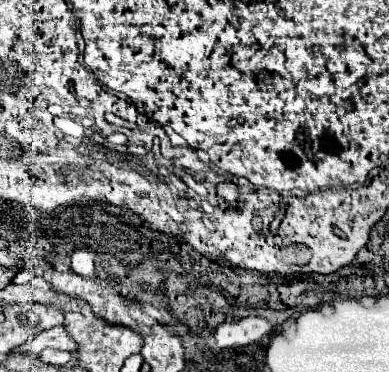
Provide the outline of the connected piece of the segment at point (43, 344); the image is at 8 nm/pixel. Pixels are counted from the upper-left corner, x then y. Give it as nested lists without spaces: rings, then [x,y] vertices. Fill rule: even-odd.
[[[54,326],[48,328],[44,332],[40,332],[40,336],[32,338],[32,342],[16,348],[18,352],[32,352],[32,354],[40,354],[44,348],[60,348],[60,350],[68,350],[68,352],[78,352],[80,346],[72,340],[72,336],[66,332],[66,326]]]

